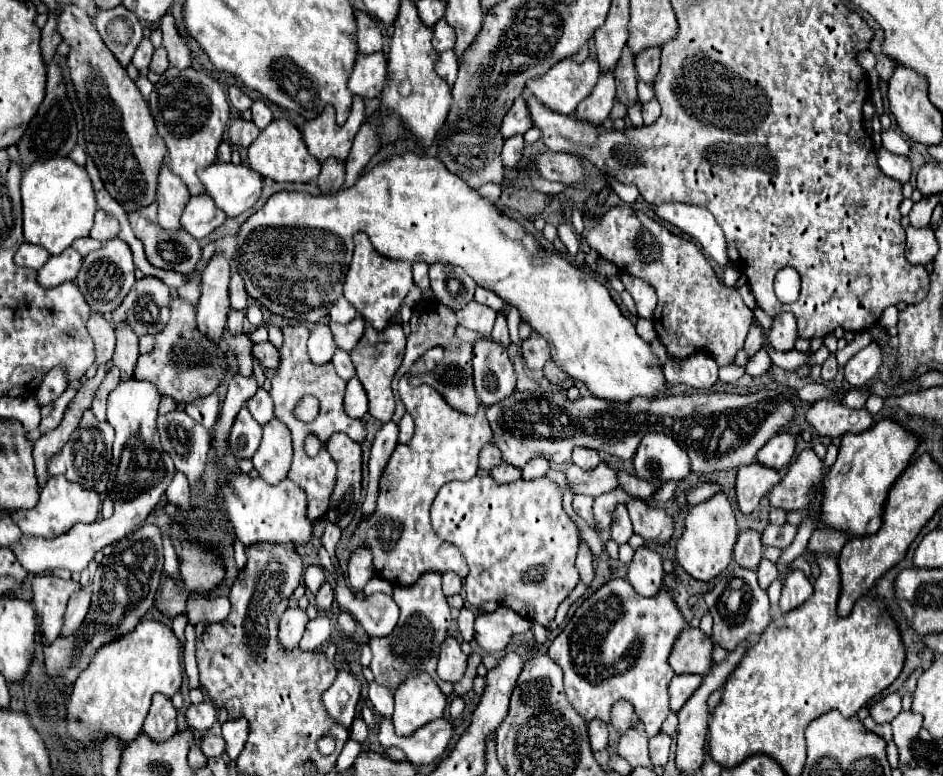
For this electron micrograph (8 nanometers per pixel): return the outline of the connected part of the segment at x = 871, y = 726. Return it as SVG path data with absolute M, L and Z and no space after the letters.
M867 717L863 723L865 723L865 727L867 727L869 731L873 731L873 733L881 735L881 737L883 737L887 743L889 743L889 741L893 741L893 731L891 731L891 725L889 725L889 723L879 725L879 723L875 723L871 717Z

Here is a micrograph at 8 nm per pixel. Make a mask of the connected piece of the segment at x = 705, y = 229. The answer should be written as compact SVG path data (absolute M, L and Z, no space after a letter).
M663 203L663 205L655 205L653 211L657 217L677 225L681 231L691 235L721 269L727 267L727 263L729 263L727 247L725 247L727 243L725 243L721 227L717 225L717 221L709 209L705 209L701 205Z

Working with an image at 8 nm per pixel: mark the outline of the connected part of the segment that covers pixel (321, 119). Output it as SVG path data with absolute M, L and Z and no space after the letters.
M361 97L353 99L353 109L343 127L335 123L335 109L325 107L325 111L319 117L315 117L313 121L305 121L301 129L303 139L307 143L307 151L319 163L323 163L329 157L335 157L337 161L343 163L351 151L353 139L363 123L363 117L365 117L365 111L363 111Z

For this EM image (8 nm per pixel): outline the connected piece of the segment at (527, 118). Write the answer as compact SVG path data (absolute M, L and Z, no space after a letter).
M517 97L513 107L509 109L509 113L503 119L501 125L501 133L503 137L511 137L515 133L525 133L527 129L531 129L531 113L527 113L527 101L523 101L523 97Z

